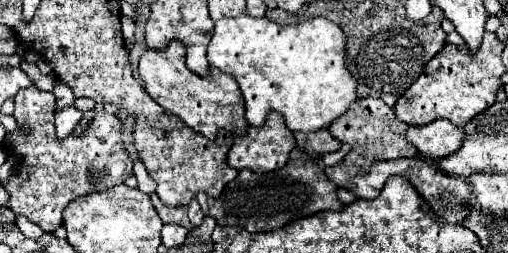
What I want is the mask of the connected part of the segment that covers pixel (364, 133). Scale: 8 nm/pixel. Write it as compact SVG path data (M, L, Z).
M367 97L367 99L357 99L355 103L351 103L351 107L339 117L335 119L335 123L331 123L331 135L335 139L339 139L341 143L351 145L351 151L345 155L343 161L339 161L333 167L325 167L325 175L327 179L331 179L331 183L335 183L337 187L347 187L347 183L359 173L359 171L367 171L367 167L373 161L383 161L383 159L399 159L399 157L415 157L419 151L405 139L405 131L407 125L403 121L397 119L395 111L391 107L387 107L381 99L375 97Z

